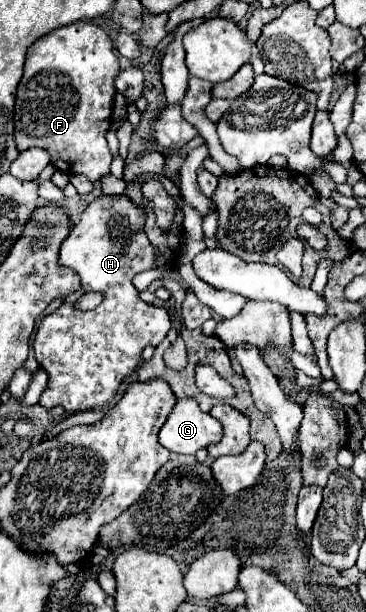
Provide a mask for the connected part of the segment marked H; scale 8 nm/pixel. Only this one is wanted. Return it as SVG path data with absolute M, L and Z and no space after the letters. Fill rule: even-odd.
M103 195L95 199L93 203L89 203L89 207L81 215L81 221L71 227L71 233L61 243L59 265L73 269L81 277L81 289L75 295L69 295L55 313L47 315L45 321L41 321L35 341L33 341L37 363L49 375L47 389L43 391L39 399L43 407L51 409L51 407L61 405L67 413L81 413L81 411L109 405L115 399L121 383L141 365L143 349L147 345L157 347L165 339L167 331L171 329L169 313L165 309L159 309L159 307L153 307L141 301L133 285L133 277L137 273L157 267L155 247L147 239L143 225L145 225L145 211L137 207L131 199L127 199L125 195L121 197ZM89 291L97 291L103 295L101 305L95 307L93 311L77 309L75 307L77 299Z

